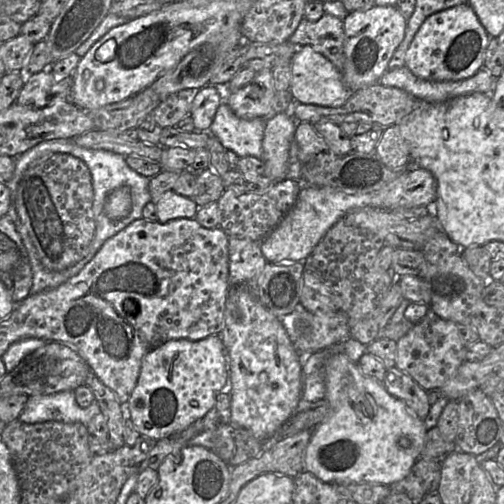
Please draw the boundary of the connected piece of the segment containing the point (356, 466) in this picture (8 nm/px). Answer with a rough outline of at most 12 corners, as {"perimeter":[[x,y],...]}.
{"perimeter":[[344,353],[325,363],[330,416],[304,470],[391,485],[427,429]]}

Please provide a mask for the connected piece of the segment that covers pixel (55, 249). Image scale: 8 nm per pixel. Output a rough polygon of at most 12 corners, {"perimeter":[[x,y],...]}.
{"perimeter":[[32,162],[7,212],[44,267],[81,261],[95,236],[91,173]]}

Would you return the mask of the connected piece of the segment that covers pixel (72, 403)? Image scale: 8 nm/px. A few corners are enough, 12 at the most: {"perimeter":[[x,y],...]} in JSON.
{"perimeter":[[74,390],[30,396],[18,419],[87,425],[100,412],[82,408]]}

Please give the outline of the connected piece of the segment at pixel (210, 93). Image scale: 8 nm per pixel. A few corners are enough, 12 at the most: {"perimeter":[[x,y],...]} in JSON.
{"perimeter":[[210,84],[192,94],[196,131],[209,130],[223,98]]}

